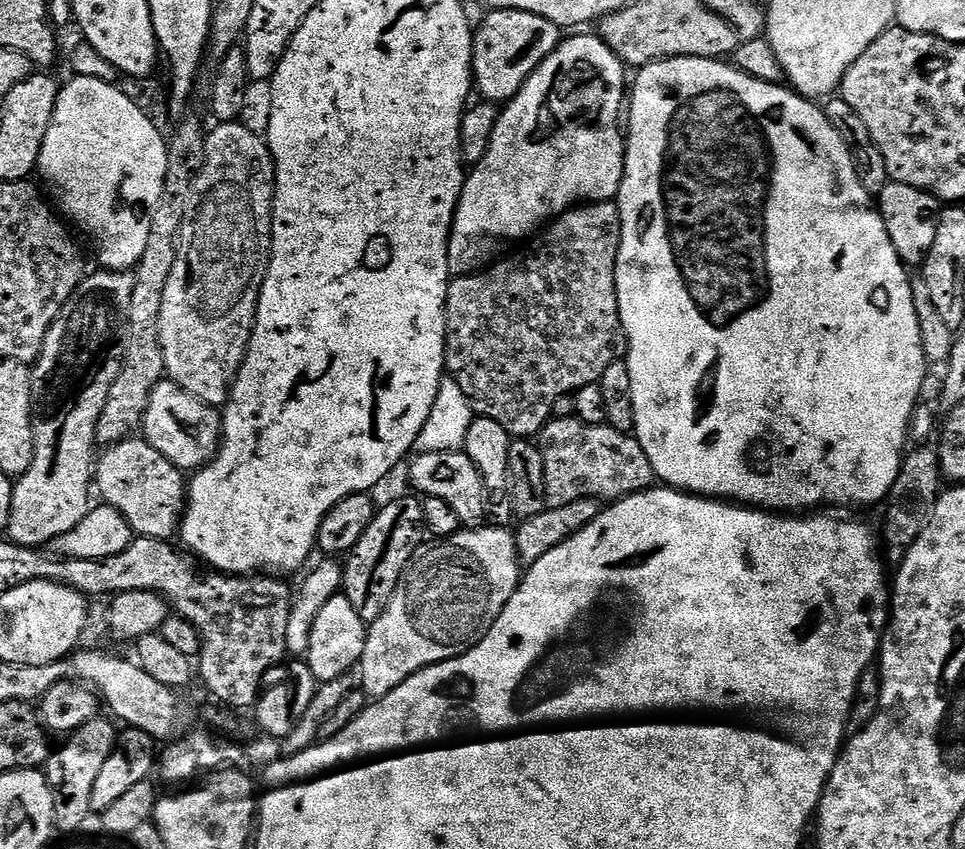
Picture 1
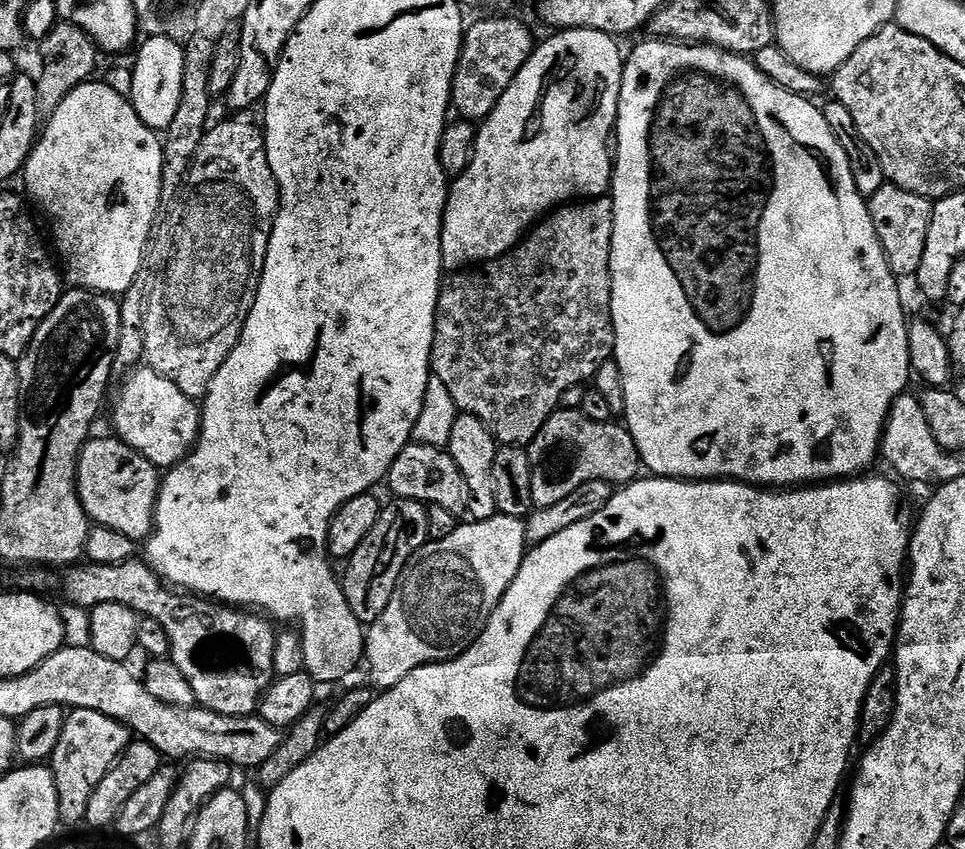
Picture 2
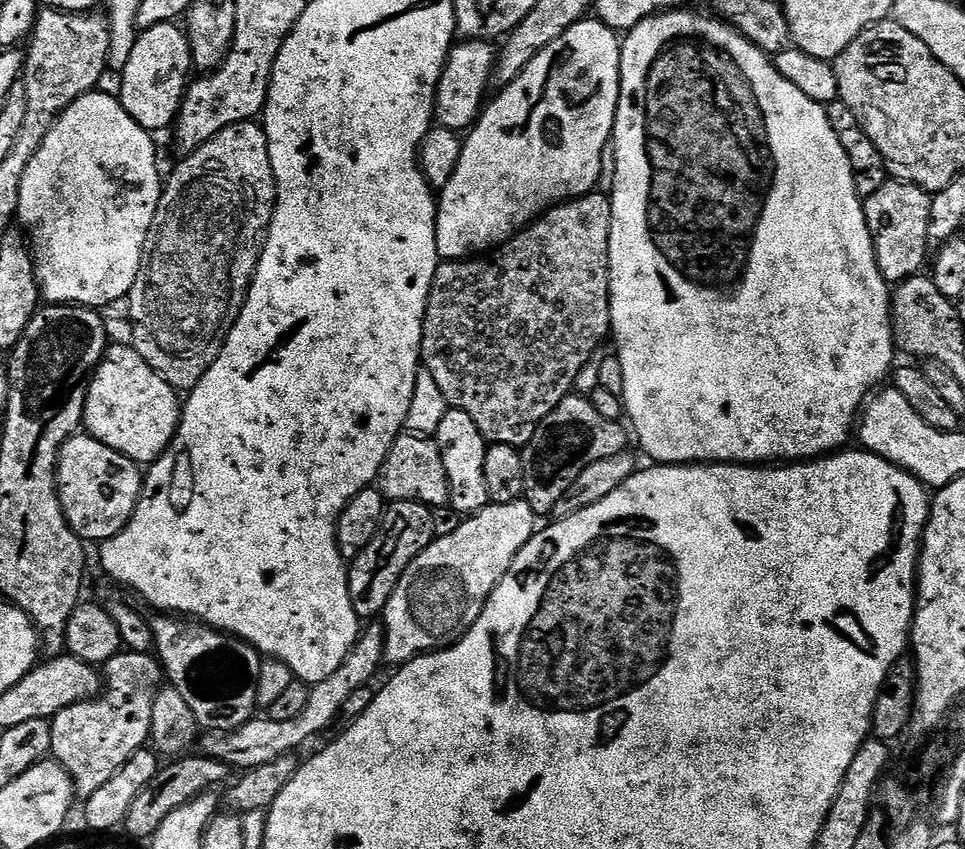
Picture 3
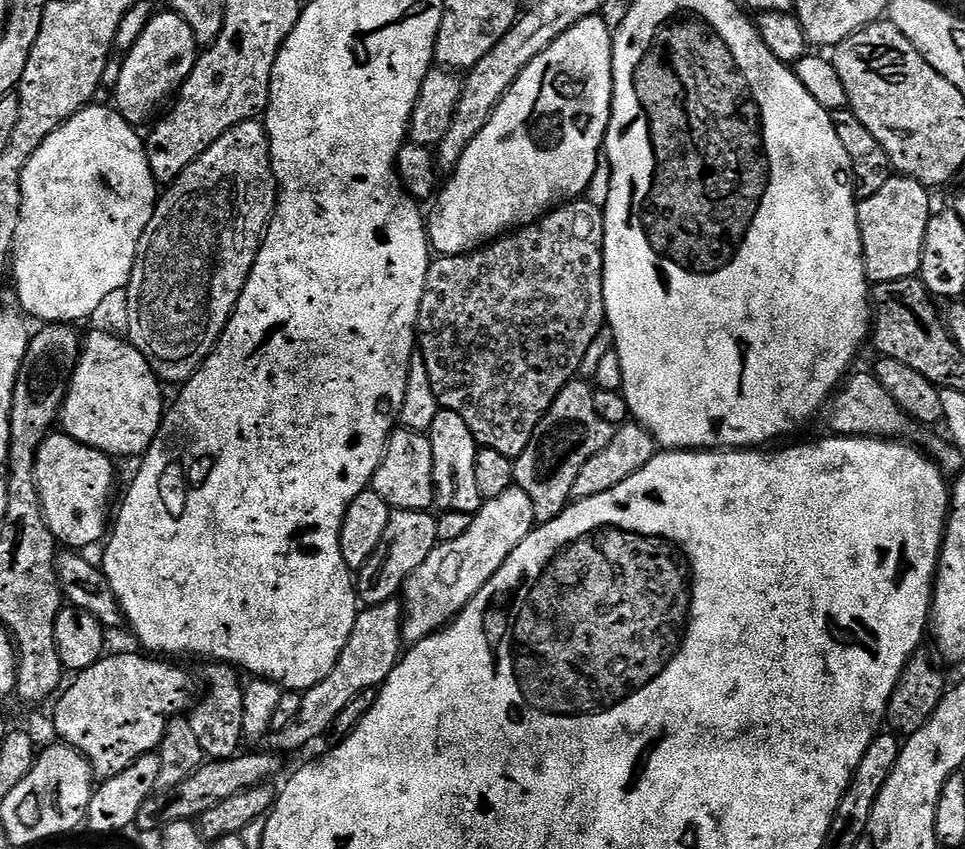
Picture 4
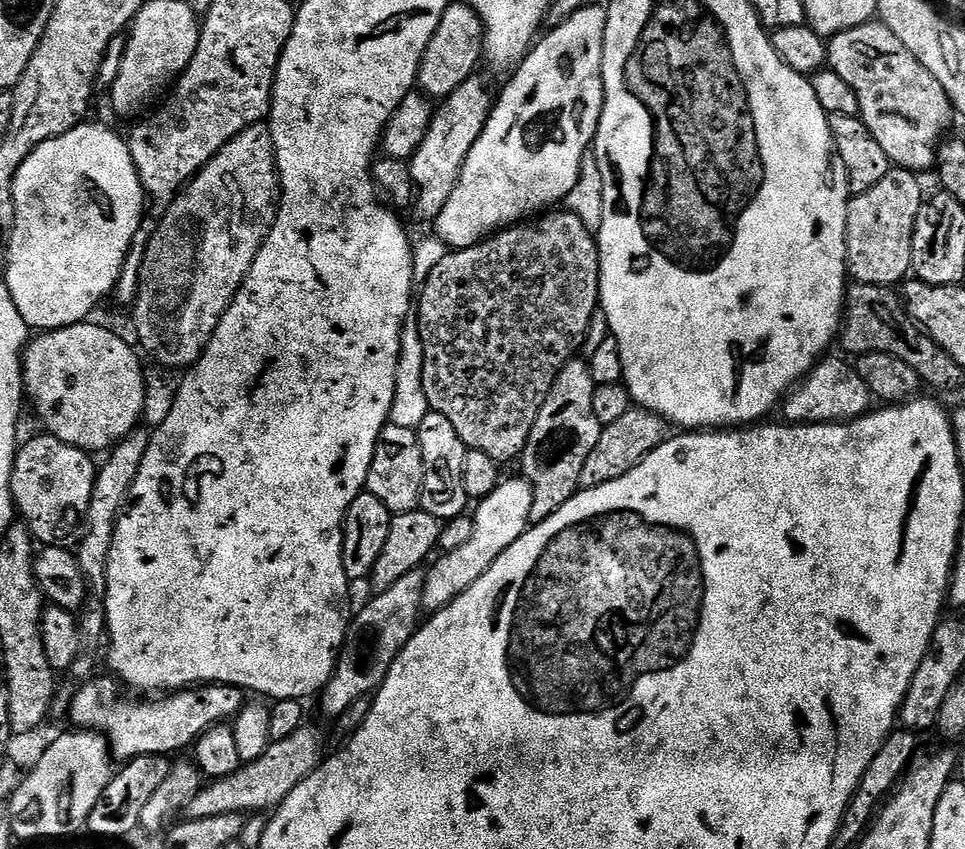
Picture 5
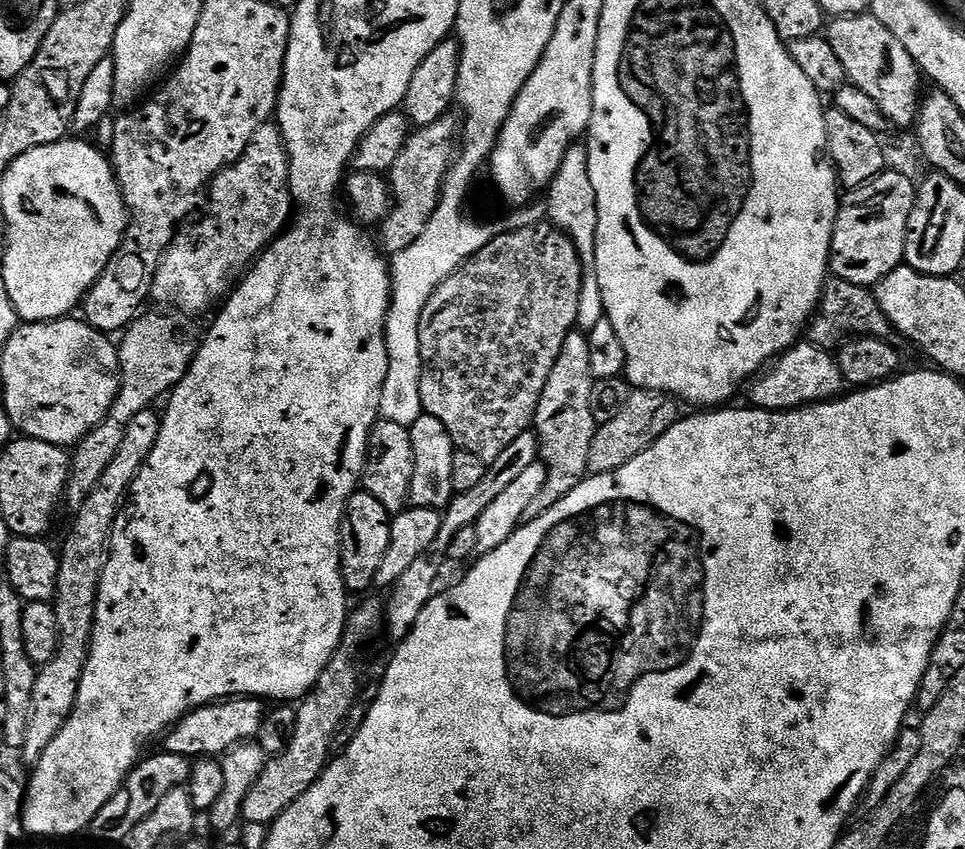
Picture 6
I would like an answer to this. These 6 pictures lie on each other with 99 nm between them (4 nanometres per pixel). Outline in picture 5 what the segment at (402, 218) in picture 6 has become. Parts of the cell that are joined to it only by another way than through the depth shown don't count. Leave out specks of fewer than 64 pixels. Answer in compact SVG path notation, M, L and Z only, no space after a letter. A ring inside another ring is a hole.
M473 74L466 78L466 82L462 82L462 86L458 86L458 90L443 97L435 105L422 146L418 146L410 161L412 181L416 183L414 213L416 212L418 219L434 222L438 214L442 214L442 206L446 206L450 194L454 194L454 186L458 186L462 166L490 118L493 103L493 93L492 96L488 93L483 78L480 74Z

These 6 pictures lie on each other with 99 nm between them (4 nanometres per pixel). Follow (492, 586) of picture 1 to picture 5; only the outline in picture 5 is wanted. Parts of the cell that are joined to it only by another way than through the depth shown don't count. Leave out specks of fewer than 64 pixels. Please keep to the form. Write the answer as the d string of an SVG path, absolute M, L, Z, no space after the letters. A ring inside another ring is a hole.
M505 479L484 500L479 501L474 508L474 534L470 542L466 542L460 549L453 552L445 552L435 557L436 565L429 567L426 571L426 582L424 583L424 608L429 613L439 612L458 594L462 594L486 570L490 570L492 563L502 555L509 546L517 540L523 532L528 531L530 525L530 506L532 505L532 486L527 480Z

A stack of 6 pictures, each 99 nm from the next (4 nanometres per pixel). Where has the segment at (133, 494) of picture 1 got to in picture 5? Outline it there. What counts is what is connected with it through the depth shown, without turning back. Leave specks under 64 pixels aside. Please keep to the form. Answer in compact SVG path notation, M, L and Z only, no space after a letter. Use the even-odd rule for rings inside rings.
M41 434L33 440L19 445L14 470L12 471L12 502L17 513L22 515L23 523L32 531L33 541L50 548L75 549L84 537L84 530L90 510L90 498L94 494L98 464L82 448L75 448L62 442L56 436Z

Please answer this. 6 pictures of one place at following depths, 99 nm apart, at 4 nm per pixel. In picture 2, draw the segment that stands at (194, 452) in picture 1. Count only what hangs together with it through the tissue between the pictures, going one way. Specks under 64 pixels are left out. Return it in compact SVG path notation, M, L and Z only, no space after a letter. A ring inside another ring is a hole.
M147 366L137 367L127 373L128 381L120 388L116 396L116 405L112 408L112 424L116 427L115 435L124 443L130 445L138 454L142 454L155 468L167 470L180 463L196 446L196 439L200 437L200 413L197 401L188 396L170 378L158 374Z

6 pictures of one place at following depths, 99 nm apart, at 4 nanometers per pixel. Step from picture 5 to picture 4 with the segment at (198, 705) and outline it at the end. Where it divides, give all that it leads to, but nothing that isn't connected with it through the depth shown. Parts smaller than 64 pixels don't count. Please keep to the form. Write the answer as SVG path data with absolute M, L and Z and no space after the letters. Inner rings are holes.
M120 652L117 656L104 655L101 660L94 662L94 666L75 673L73 680L76 681L72 685L69 683L55 701L57 704L52 712L52 724L60 735L57 737L87 758L97 781L114 778L114 774L122 774L122 770L126 770L130 762L142 758L148 752L156 752L166 734L166 726L171 720L183 717L194 704L192 691L195 688L197 691L197 681L195 684L191 674L183 672L176 665L179 663L136 652Z

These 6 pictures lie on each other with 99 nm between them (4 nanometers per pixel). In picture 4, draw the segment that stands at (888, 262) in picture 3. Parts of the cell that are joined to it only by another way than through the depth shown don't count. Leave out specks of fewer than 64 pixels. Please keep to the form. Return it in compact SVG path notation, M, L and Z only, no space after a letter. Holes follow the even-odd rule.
M893 174L878 194L863 197L857 203L858 226L864 251L864 265L873 285L898 282L916 276L922 262L926 230L934 207L929 189L908 176Z

